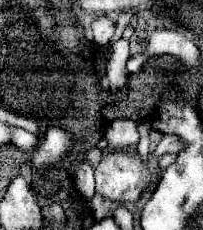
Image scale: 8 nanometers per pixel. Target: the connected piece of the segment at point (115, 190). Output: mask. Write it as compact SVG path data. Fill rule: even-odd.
M166 134L166 136L162 136L156 152L148 160L142 160L138 154L132 156L128 152L110 152L110 150L106 150L102 162L94 170L96 172L96 194L100 194L100 196L104 196L104 198L108 198L108 200L112 200L116 204L136 202L142 196L142 192L150 186L150 182L154 178L154 172L158 170L158 158L162 154L166 154L166 152L178 154L184 148L186 148L186 144L180 138L176 138L172 134Z

